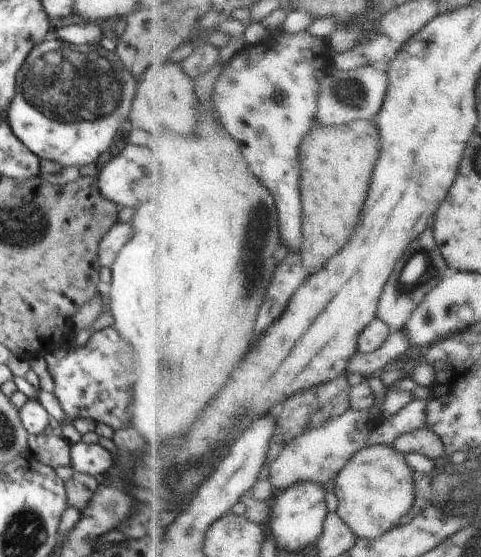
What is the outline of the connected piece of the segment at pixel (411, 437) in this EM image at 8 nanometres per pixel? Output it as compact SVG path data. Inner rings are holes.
M418 429L404 434L395 442L394 448L407 455L416 452L435 460L446 455L444 439L430 429Z

